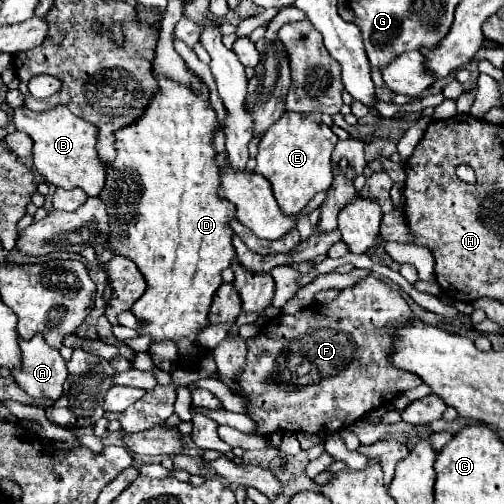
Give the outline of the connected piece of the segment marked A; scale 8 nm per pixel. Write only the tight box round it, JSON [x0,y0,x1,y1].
[11,333,68,405]

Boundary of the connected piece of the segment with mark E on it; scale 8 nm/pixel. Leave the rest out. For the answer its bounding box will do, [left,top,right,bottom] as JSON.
[256,111,338,215]

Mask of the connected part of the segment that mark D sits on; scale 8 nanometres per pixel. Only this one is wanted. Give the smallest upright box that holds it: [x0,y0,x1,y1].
[100,73,236,369]

